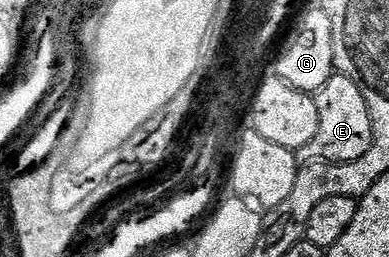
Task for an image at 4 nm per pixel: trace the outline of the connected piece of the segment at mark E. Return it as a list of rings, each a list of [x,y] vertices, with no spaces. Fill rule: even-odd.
[[[334,73],[333,78],[327,80],[327,84],[323,84],[323,88],[317,91],[315,97],[319,108],[319,132],[315,132],[315,140],[311,140],[311,144],[296,151],[298,163],[359,160],[359,156],[363,156],[363,152],[367,152],[367,148],[371,148],[373,143],[371,112],[367,108],[367,100],[363,100],[363,92],[359,88],[359,84],[345,74]]]

